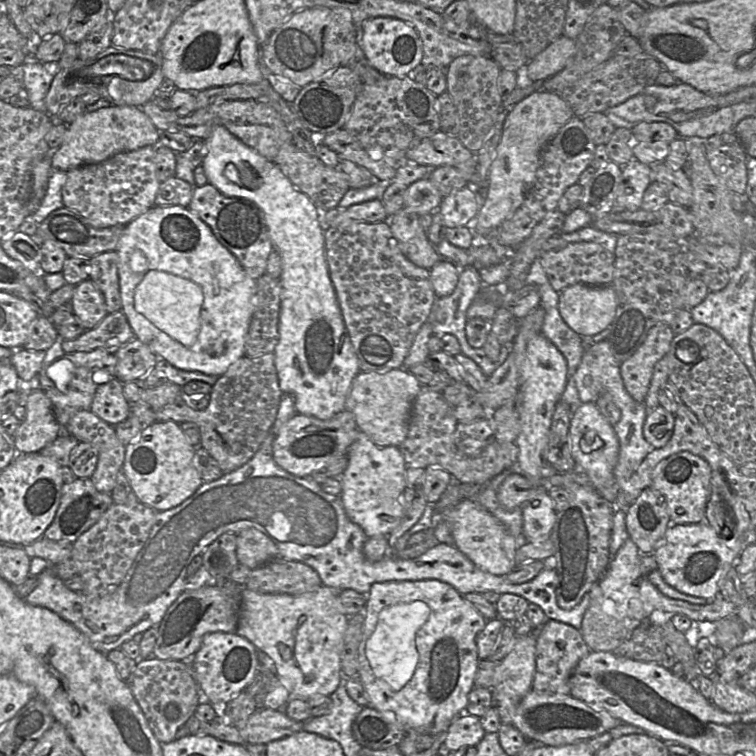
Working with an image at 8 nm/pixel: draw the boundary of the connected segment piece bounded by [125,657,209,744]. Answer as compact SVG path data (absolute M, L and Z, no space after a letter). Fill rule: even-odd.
M151 657L137 661L135 669L125 682L161 744L174 741L176 732L195 714L198 705L209 702L202 697L190 661L187 660L163 661Z

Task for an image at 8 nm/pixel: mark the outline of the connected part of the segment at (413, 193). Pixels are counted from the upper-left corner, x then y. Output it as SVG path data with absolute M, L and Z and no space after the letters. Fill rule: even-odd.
M422 179L407 187L404 208L422 216L436 212L442 200L443 196L437 187L429 179Z

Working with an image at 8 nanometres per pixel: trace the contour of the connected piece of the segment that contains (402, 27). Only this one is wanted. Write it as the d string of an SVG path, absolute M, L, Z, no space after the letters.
M375 17L375 18L370 18L364 21L364 23L362 24L362 27L360 29L358 29L358 33L357 33L357 45L360 46L369 62L369 64L376 69L377 71L379 71L380 73L387 75L387 76L394 76L394 77L398 77L398 78L403 78L406 77L408 75L412 75L414 73L414 69L416 67L418 67L423 60L424 57L424 53L422 50L422 42L421 39L418 35L418 33L416 32L416 30L409 25L408 23L397 19L397 18L392 18L392 17Z

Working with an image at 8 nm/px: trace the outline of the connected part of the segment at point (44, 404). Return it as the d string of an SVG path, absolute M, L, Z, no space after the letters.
M41 389L33 390L26 400L26 417L13 435L17 453L40 452L61 435L51 400Z

